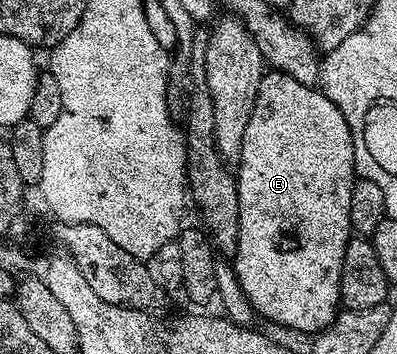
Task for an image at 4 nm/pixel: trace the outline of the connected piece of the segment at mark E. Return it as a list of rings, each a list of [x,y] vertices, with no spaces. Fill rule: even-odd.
[[[275,69],[265,74],[258,89],[258,97],[254,101],[254,113],[250,113],[250,125],[246,125],[246,133],[242,141],[242,153],[236,175],[236,188],[238,189],[238,213],[240,214],[240,232],[238,233],[238,249],[234,256],[236,276],[250,301],[253,312],[280,327],[289,327],[292,331],[312,331],[319,333],[327,331],[336,319],[340,301],[340,274],[342,273],[342,261],[346,253],[346,245],[352,231],[350,221],[350,189],[352,188],[356,174],[356,158],[354,157],[354,141],[350,133],[350,125],[346,125],[346,117],[324,96],[324,92],[316,87],[307,87],[294,77],[284,75]]]

